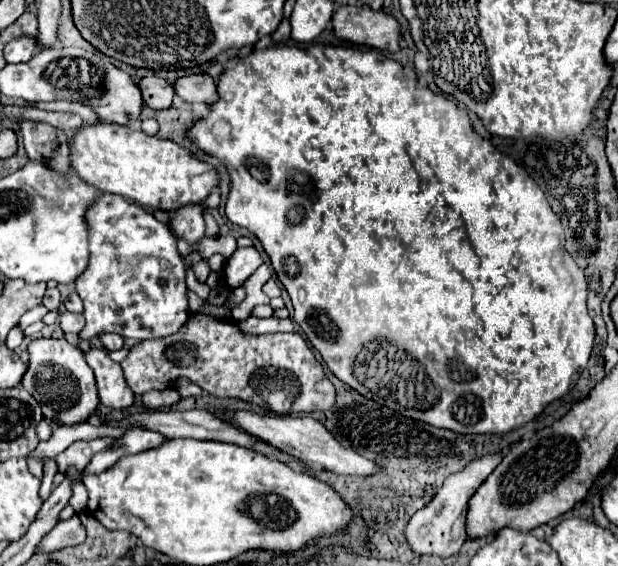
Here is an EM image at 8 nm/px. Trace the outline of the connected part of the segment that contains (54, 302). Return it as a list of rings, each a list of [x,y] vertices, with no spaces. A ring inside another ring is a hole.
[[[52,288],[52,290],[46,290],[44,294],[44,306],[48,310],[58,310],[58,306],[62,304],[62,298],[60,298],[60,292],[58,288]]]

